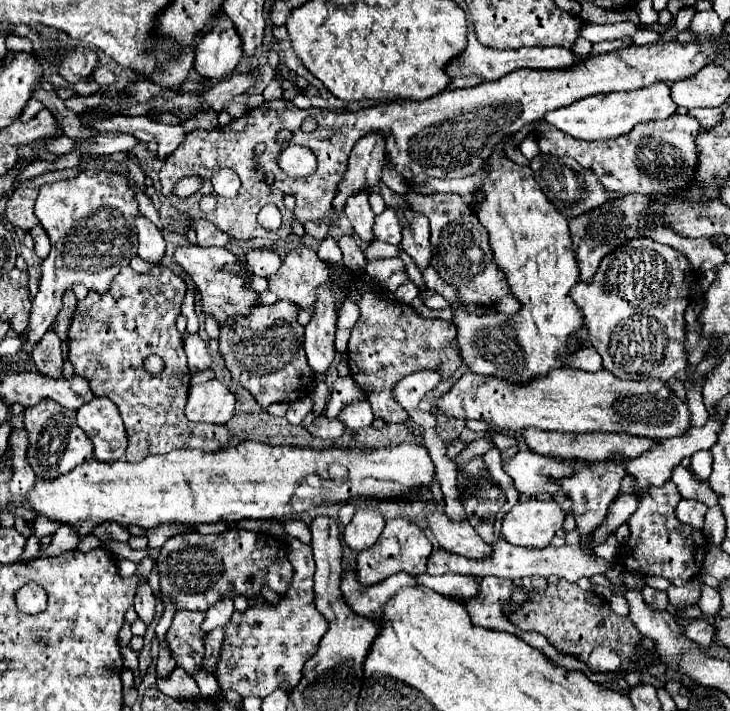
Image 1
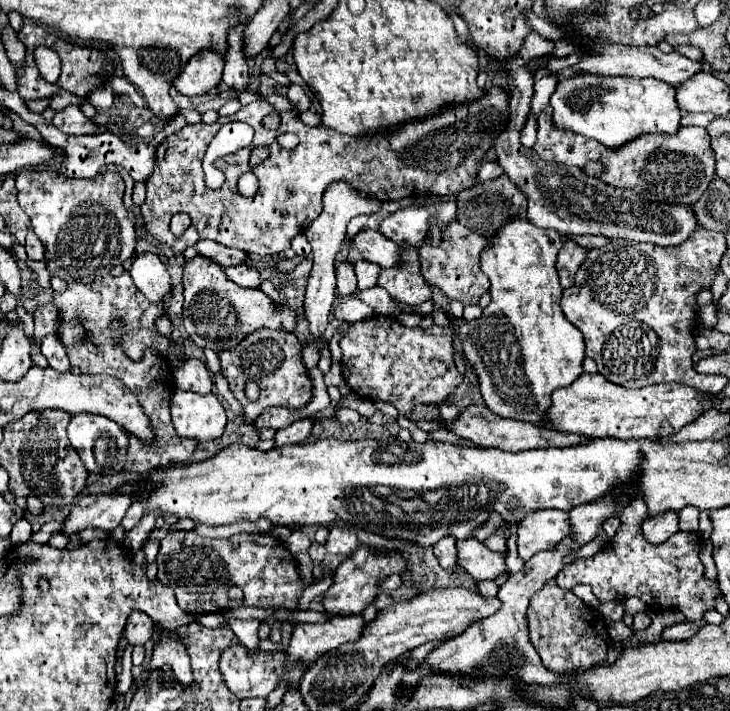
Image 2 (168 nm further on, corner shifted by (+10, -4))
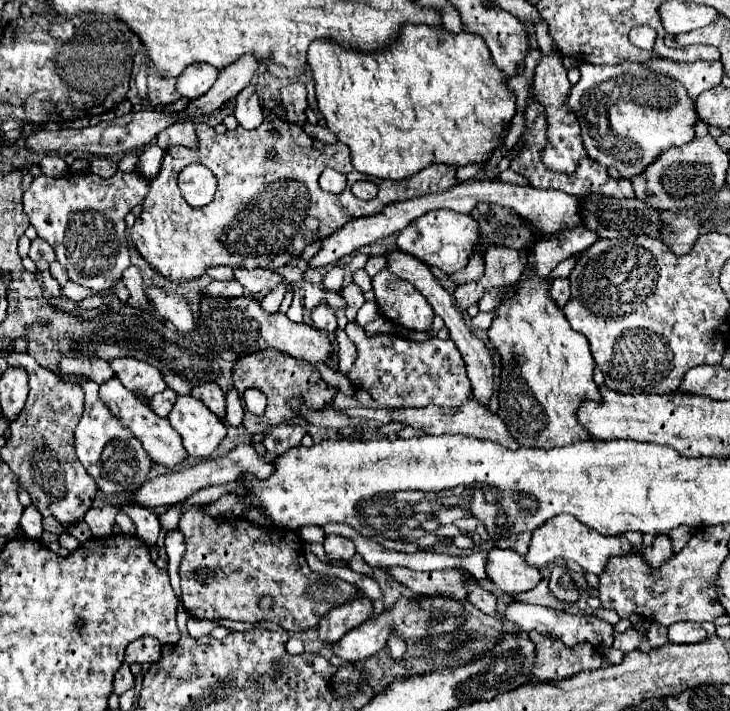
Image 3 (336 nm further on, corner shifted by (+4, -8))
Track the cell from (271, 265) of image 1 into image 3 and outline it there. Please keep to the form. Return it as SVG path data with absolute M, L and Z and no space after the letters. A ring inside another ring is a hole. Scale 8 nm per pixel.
M212 281L206 289L204 295L212 297L242 297L244 287L238 281Z

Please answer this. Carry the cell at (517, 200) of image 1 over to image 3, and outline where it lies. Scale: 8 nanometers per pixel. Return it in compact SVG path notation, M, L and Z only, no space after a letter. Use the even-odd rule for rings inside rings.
M524 269L520 289L512 299L502 301L488 337L502 357L500 409L498 417L508 425L508 433L522 447L552 449L576 441L592 439L576 419L576 409L586 399L602 401L592 381L594 361L588 341L576 333L562 309L550 299L550 281Z

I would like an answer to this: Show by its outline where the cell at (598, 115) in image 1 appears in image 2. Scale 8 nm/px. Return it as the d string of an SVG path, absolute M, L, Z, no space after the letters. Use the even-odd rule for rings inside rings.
M580 75L558 83L550 105L558 129L574 131L578 135L600 141L616 149L642 133L676 133L680 127L680 109L674 99L676 89L664 81L634 79L634 77L594 77Z

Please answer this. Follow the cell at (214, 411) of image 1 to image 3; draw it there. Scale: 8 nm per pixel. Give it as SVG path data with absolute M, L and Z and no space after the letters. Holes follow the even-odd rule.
M192 395L178 397L168 421L180 433L190 457L210 457L226 437L224 421L210 413L208 407Z

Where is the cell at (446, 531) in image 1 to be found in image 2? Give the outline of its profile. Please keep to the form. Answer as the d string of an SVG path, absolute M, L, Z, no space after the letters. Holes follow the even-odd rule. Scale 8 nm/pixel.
M458 539L458 567L472 575L476 581L496 579L500 573L506 573L504 555L490 551L478 539Z

